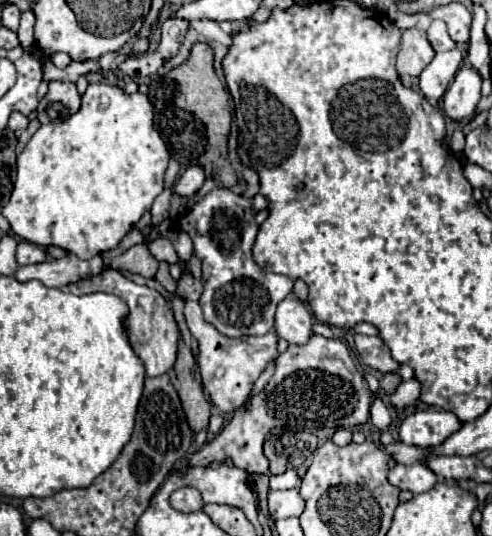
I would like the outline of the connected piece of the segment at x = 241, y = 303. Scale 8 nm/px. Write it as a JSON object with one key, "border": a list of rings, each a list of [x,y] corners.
{"border":[[[217,186],[179,218],[177,228],[191,234],[193,252],[203,262],[203,294],[199,304],[205,320],[231,338],[267,334],[273,328],[277,304],[293,290],[293,280],[283,274],[265,272],[255,264],[251,248],[255,244],[257,224],[251,200]]]}

